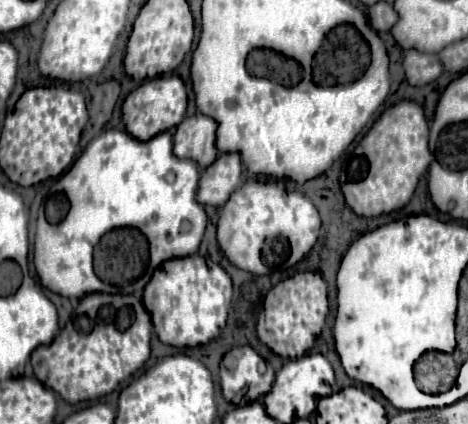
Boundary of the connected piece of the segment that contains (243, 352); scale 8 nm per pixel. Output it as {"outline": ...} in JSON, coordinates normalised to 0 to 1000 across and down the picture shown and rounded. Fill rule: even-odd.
{"outline":[[[534,816],[483,830],[470,854],[470,910],[479,939],[500,958],[526,958],[577,925],[585,877]]]}

